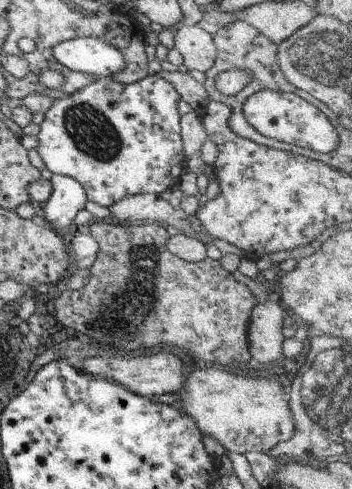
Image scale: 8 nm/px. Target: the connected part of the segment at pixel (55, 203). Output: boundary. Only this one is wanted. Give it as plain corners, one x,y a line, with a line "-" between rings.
52,174
51,192
44,202
44,221
53,229
73,227
74,215
84,207
87,197
84,188
74,178

